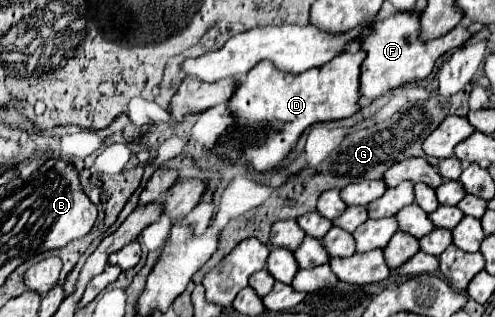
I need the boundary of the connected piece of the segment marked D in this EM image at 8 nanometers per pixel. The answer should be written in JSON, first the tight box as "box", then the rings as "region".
{"box":[215,51,365,171],"region":[[[345,51],[323,67],[313,67],[313,71],[303,71],[301,75],[283,75],[269,61],[259,61],[245,79],[237,81],[227,101],[235,121],[217,139],[215,151],[229,161],[237,161],[243,153],[253,171],[273,171],[287,159],[307,127],[319,121],[345,119],[359,111],[359,71],[363,59],[365,51]]]}

